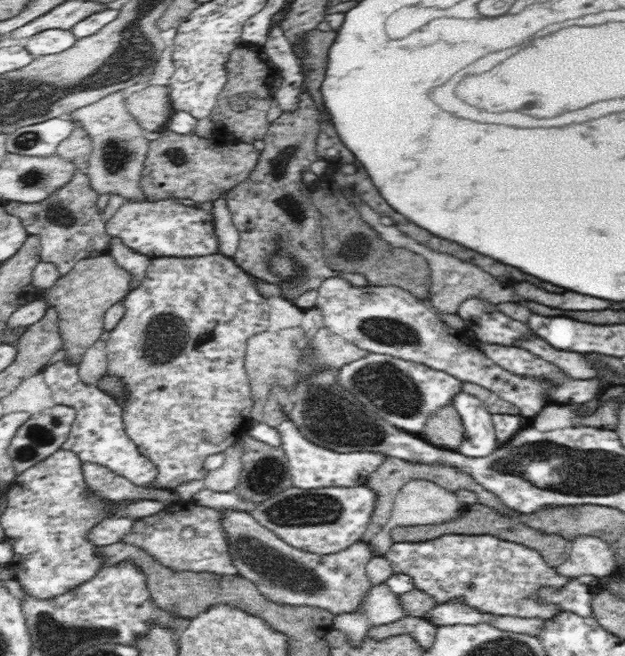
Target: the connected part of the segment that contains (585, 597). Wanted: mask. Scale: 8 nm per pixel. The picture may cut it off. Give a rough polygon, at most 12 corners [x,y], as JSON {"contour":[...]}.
{"contour":[[572,578],[564,588],[536,592],[540,604],[558,604],[560,612],[594,618],[588,584]]}

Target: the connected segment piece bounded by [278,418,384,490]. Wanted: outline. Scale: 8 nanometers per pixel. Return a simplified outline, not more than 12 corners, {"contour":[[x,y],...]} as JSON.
{"contour":[[290,418],[278,426],[294,488],[366,484],[378,452],[312,444]]}

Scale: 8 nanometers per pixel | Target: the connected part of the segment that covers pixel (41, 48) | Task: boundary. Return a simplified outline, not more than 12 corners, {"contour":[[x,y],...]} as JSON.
{"contour":[[44,30],[28,38],[34,56],[58,54],[76,42],[72,30]]}

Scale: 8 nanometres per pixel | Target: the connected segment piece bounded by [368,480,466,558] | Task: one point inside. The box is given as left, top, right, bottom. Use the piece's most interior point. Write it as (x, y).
(420, 503)

